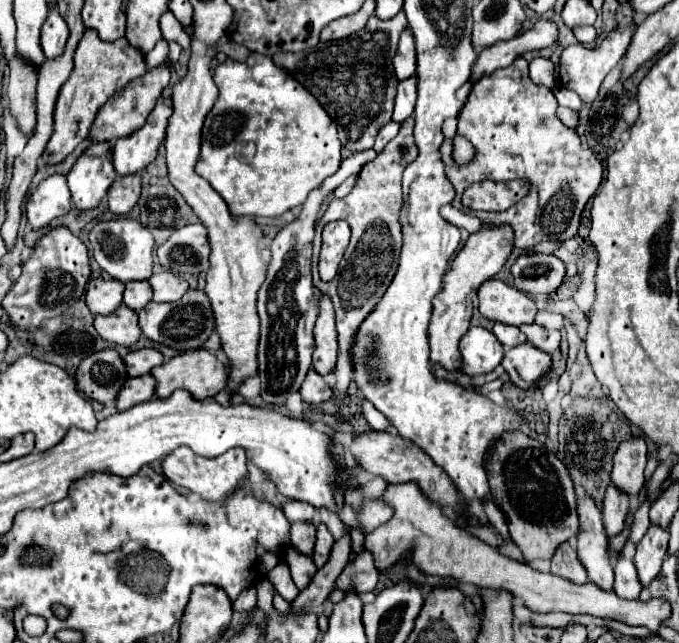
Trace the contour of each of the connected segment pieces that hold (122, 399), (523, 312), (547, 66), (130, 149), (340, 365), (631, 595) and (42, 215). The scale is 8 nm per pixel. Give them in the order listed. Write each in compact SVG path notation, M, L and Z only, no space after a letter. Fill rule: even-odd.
M142 375L134 379L126 379L124 387L118 393L116 399L116 409L126 411L136 403L144 403L154 399L154 377L152 375Z
M490 279L482 283L478 299L480 299L478 309L486 319L506 325L532 323L538 313L536 303L526 293L506 285L500 279Z
M534 57L534 59L530 61L530 77L534 79L534 83L546 85L548 89L556 89L556 87L558 87L556 65L554 65L550 59Z
M160 99L142 129L114 143L112 165L118 177L140 173L156 159L158 147L164 141L168 115L172 115L172 103L168 99Z
M408 117L402 125L398 135L384 147L384 151L370 163L366 163L358 175L358 181L348 197L334 199L328 205L328 211L320 219L316 227L314 237L314 255L312 255L312 277L314 285L326 293L334 305L336 311L336 329L338 329L338 363L336 363L336 385L334 385L334 401L340 403L346 397L346 389L352 381L352 339L356 337L356 331L360 327L360 321L368 317L372 307L376 307L376 301L384 295L390 281L396 275L398 269L398 257L402 249L402 227L400 227L400 211L404 205L402 199L402 171L416 159L416 143L412 135L414 119ZM400 147L406 147L408 151L402 155ZM344 219L348 221L352 229L352 239L348 245L348 251L340 263L338 275L332 281L322 281L318 277L318 255L320 255L320 227L328 221Z
M624 553L616 555L614 573L616 573L614 593L616 593L618 597L624 597L624 599L638 599L642 585L640 585L640 581L638 581L636 567L634 567L632 559L626 559Z
M50 175L44 179L26 201L26 217L32 229L48 227L54 219L66 215L72 209L66 177Z

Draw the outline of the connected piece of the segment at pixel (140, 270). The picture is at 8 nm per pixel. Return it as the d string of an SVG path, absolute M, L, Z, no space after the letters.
M116 217L112 221L96 223L90 231L90 245L92 245L94 259L98 261L98 265L106 273L110 273L110 277L114 277L122 283L150 279L150 275L152 275L154 237L138 221L128 219L128 217Z

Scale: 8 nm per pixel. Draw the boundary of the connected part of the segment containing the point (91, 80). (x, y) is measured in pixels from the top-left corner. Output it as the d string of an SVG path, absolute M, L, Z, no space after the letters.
M84 31L80 43L76 45L74 55L74 69L66 83L60 87L56 111L54 111L54 133L42 153L42 159L46 165L58 165L62 163L78 143L82 143L88 137L90 125L96 119L96 113L100 107L122 87L126 87L132 79L138 79L148 71L144 55L136 51L128 39L116 39L116 41L102 41L96 31Z

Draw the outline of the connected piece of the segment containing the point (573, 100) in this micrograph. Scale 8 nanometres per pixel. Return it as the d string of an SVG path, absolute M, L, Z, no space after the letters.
M560 87L560 89L554 91L554 95L556 95L556 99L558 99L560 105L570 107L570 109L574 109L574 111L578 111L580 105L582 105L580 95L578 95L576 91L572 91L572 89L564 89L564 87Z

